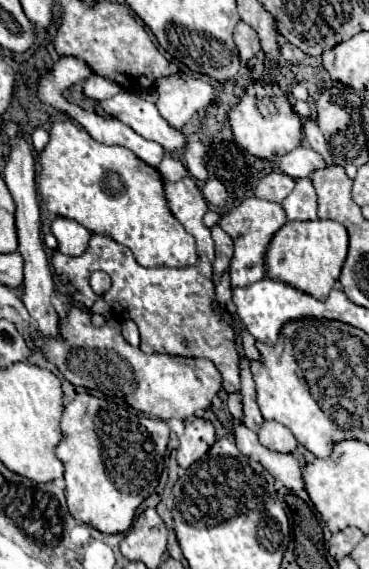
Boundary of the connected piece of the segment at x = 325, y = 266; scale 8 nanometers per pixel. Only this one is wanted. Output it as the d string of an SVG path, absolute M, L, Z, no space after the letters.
M288 221L274 233L264 255L266 277L282 281L298 291L304 291L318 301L324 301L340 277L348 255L348 231L336 221Z

